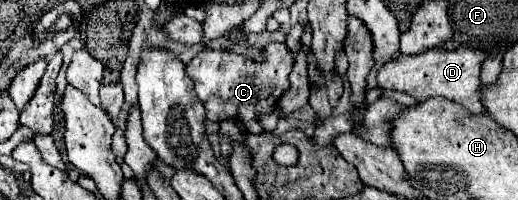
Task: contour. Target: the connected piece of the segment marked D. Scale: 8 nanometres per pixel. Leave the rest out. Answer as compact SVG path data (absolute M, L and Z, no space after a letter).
M461 46L451 52L441 50L427 50L417 56L399 56L397 60L389 60L377 72L377 82L385 90L399 90L411 94L417 102L425 102L433 96L443 96L467 108L471 114L483 114L485 108L481 104L481 80L479 72L483 62L493 52L481 50L475 46Z

